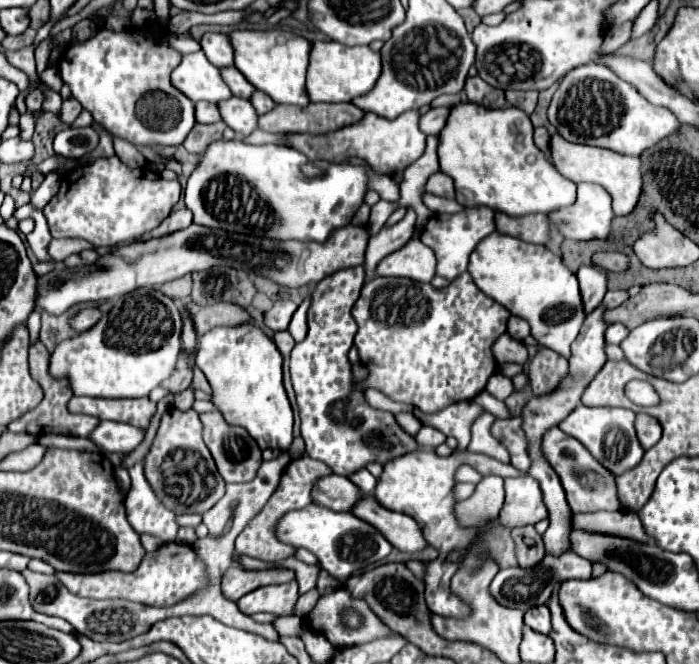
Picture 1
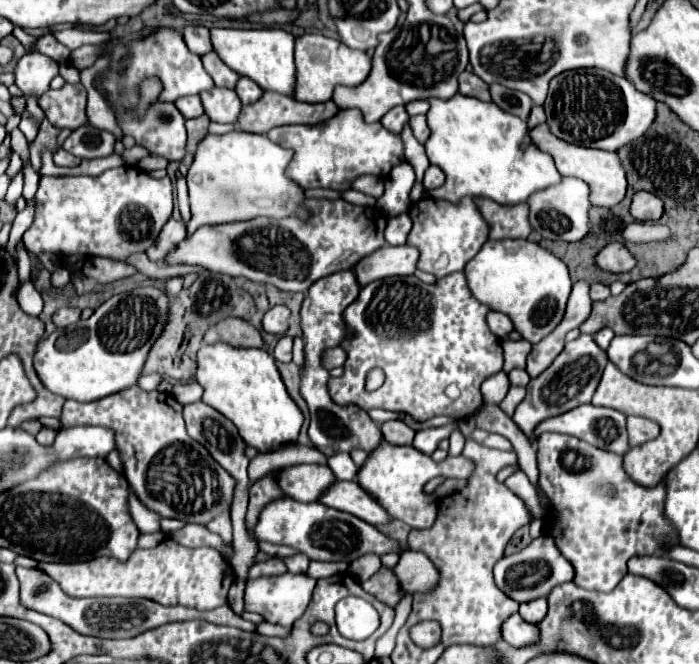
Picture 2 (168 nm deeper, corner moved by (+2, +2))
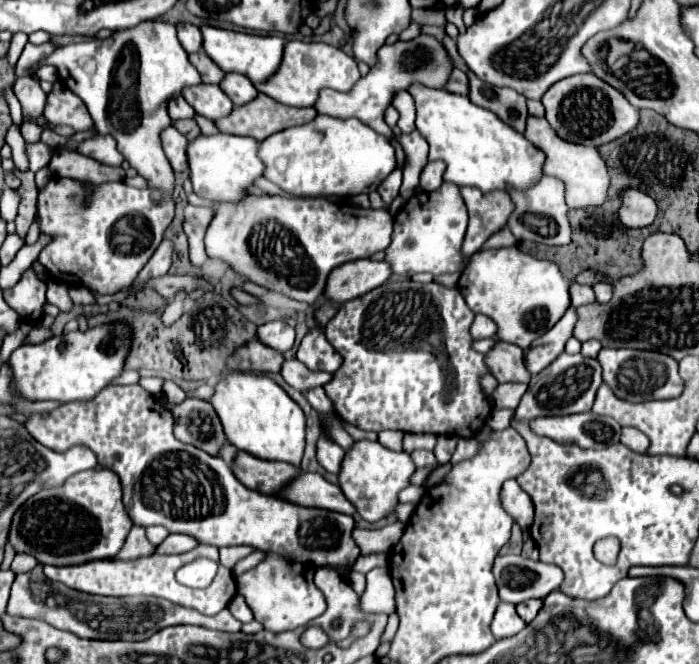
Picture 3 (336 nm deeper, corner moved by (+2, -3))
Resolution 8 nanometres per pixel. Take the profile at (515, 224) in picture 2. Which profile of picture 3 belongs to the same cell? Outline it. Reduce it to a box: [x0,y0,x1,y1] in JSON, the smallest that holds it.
[460,186,514,256]

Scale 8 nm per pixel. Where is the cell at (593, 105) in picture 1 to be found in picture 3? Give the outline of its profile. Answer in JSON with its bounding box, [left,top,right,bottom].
[542,72,638,148]

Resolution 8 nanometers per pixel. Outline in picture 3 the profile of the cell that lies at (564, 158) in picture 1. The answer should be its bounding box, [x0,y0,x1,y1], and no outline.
[524,116,610,208]

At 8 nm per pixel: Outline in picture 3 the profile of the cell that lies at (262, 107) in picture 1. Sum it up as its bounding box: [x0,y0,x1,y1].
[220,72,258,106]

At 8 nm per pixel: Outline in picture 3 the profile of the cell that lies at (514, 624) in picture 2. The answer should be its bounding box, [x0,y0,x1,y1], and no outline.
[492,602,524,638]

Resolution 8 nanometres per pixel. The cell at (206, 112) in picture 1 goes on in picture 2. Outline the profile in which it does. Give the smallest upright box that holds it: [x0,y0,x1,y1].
[176,95,204,119]

